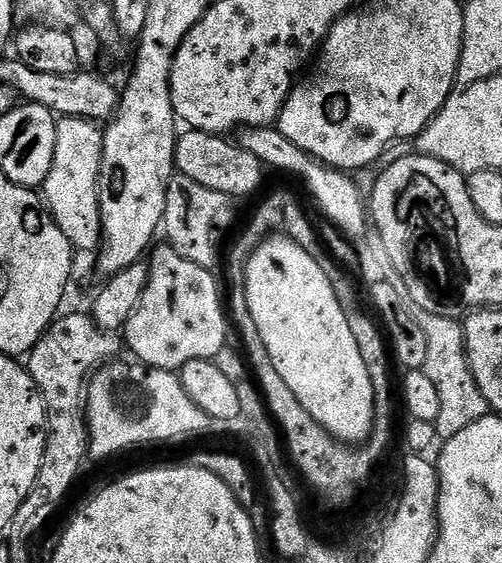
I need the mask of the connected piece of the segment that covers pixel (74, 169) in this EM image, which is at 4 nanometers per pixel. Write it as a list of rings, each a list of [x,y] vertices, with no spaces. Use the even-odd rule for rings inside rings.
[[[80,117],[56,120],[57,151],[53,151],[53,167],[41,186],[41,197],[51,218],[61,227],[61,235],[69,239],[73,255],[72,274],[95,273],[99,250],[103,243],[101,207],[99,206],[99,168],[103,154],[103,129],[94,121]]]

